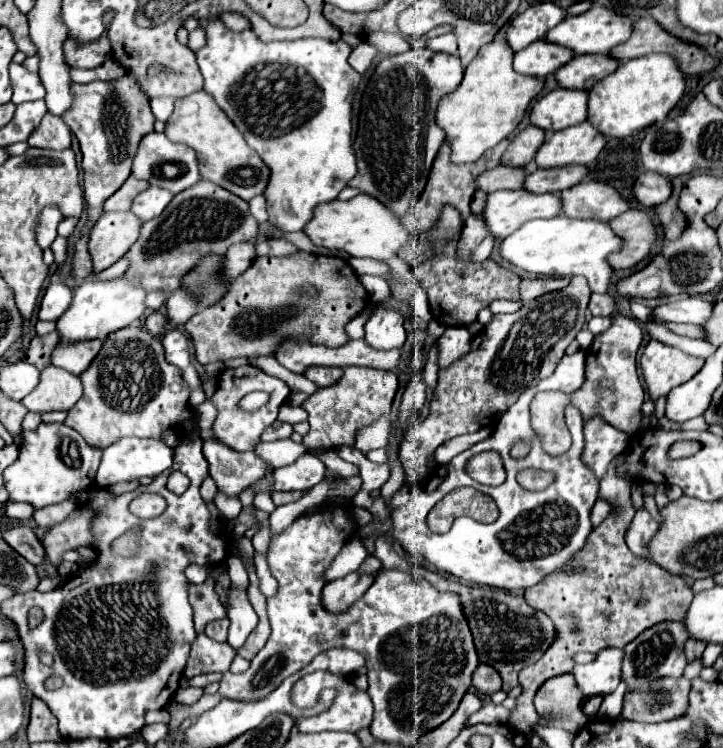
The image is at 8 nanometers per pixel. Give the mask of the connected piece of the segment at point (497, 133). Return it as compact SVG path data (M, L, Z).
M503 38L485 44L477 58L467 66L461 86L443 96L437 106L437 124L451 140L455 164L475 162L485 150L507 138L523 120L529 104L543 90L543 80L513 72L513 50Z

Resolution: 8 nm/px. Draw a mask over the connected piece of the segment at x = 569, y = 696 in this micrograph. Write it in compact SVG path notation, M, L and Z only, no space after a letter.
M563 674L553 680L547 680L541 690L535 694L535 710L541 716L553 716L557 712L557 720L549 720L549 726L565 728L569 732L579 732L587 718L581 716L581 690L577 688L577 682L573 674Z

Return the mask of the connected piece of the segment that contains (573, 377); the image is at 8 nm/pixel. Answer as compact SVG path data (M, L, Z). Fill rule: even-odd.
M579 350L573 356L563 356L553 376L541 380L535 388L527 388L519 400L501 416L499 424L495 426L493 434L467 448L465 452L457 454L445 468L437 466L433 476L423 486L413 486L411 500L391 513L392 537L408 554L423 556L431 564L435 564L439 570L453 574L465 582L473 584L485 584L493 588L501 588L507 592L525 592L527 588L533 588L539 584L545 576L553 572L573 572L575 568L569 566L569 562L581 552L581 546L585 546L589 534L591 534L591 522L589 512L597 500L597 480L593 474L579 462L581 450L583 450L583 418L581 412L573 406L567 406L565 420L567 428L573 436L573 446L563 456L551 458L543 452L535 432L529 428L529 404L533 396L541 390L561 390L561 392L575 392L585 382L587 352ZM519 442L525 442L531 446L529 454L521 460L515 460L511 456L511 448ZM483 450L497 450L503 458L507 480L501 486L483 486L479 482L473 482L465 474L465 462L483 452ZM523 468L545 468L557 472L557 482L553 486L541 490L541 492L529 492L521 488L515 480L515 474ZM567 470L567 472L565 472ZM459 486L471 486L481 490L483 494L491 496L497 502L499 518L493 524L481 524L473 520L455 520L453 528L447 534L433 534L427 528L427 514L429 510L451 490ZM567 496L567 498L565 498Z

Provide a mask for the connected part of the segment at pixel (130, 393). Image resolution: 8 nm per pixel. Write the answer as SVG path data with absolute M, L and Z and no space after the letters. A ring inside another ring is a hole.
M127 326L113 332L113 336L107 336L101 352L81 374L81 382L85 388L83 398L67 412L65 424L75 428L91 446L107 448L117 438L125 438L125 436L159 438L161 432L167 428L181 430L183 422L191 416L189 392L181 378L181 372L165 360L161 338L153 336L145 326Z

